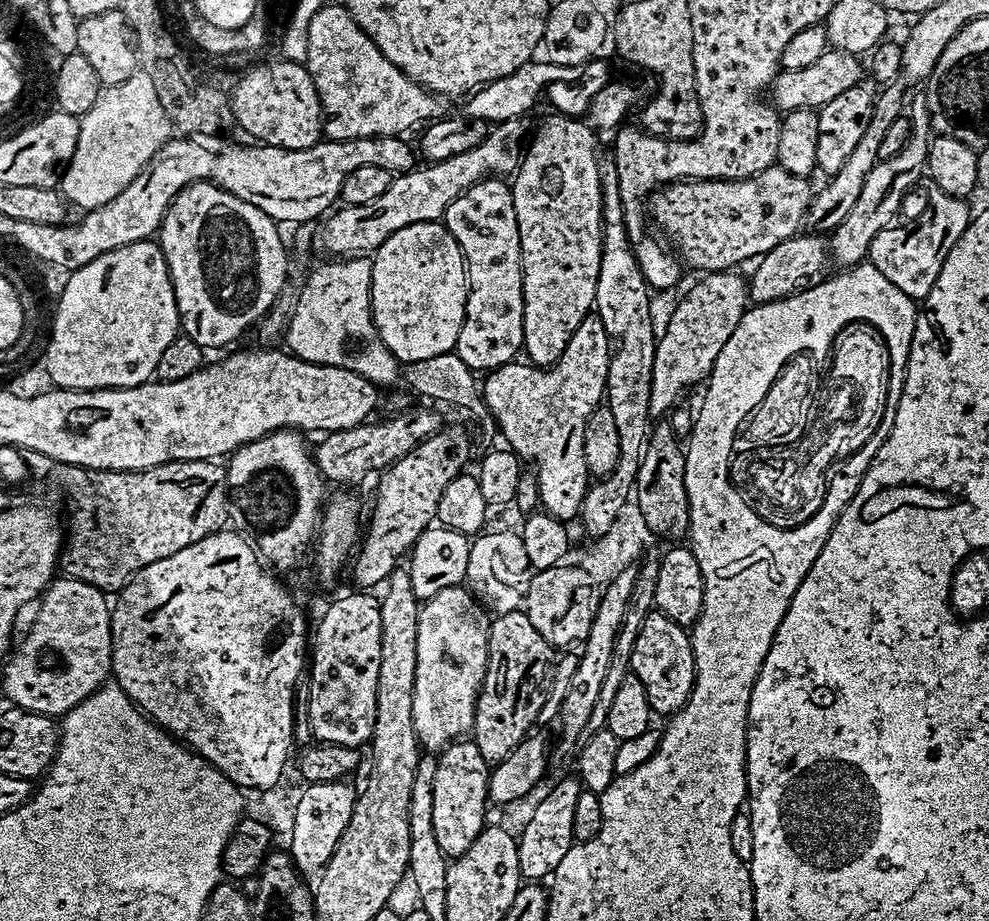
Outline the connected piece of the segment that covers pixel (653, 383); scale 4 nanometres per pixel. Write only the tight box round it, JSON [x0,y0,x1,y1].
[648,270,750,418]

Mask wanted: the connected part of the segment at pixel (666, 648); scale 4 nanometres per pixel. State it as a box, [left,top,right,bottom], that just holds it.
[631,611,696,714]

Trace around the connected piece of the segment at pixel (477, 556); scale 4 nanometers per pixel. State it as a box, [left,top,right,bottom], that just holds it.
[465,530,531,615]

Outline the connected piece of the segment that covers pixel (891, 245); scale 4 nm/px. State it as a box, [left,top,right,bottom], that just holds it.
[867,186,970,301]

